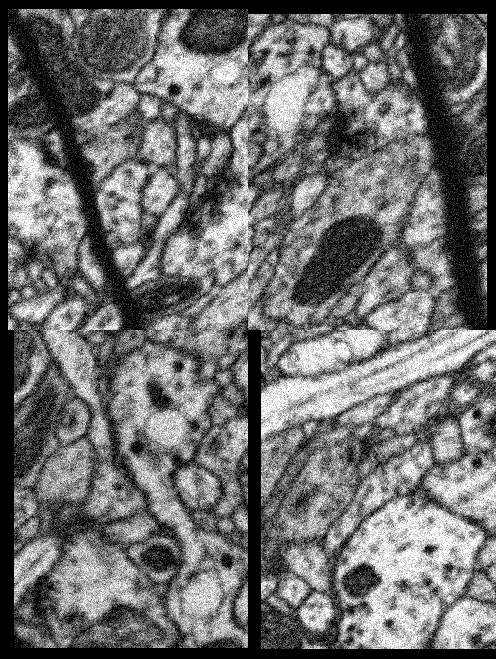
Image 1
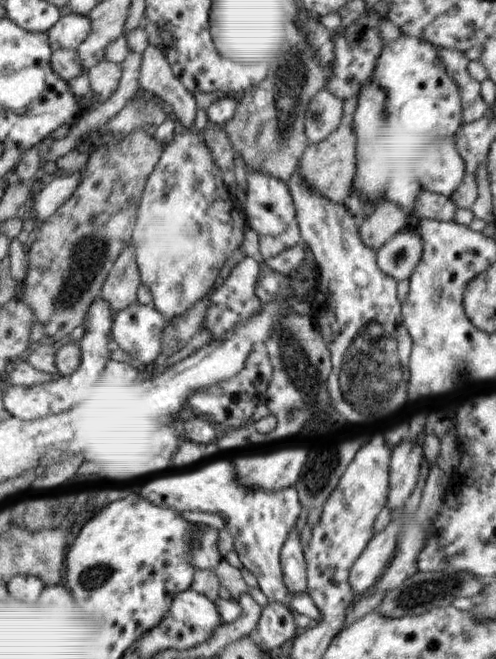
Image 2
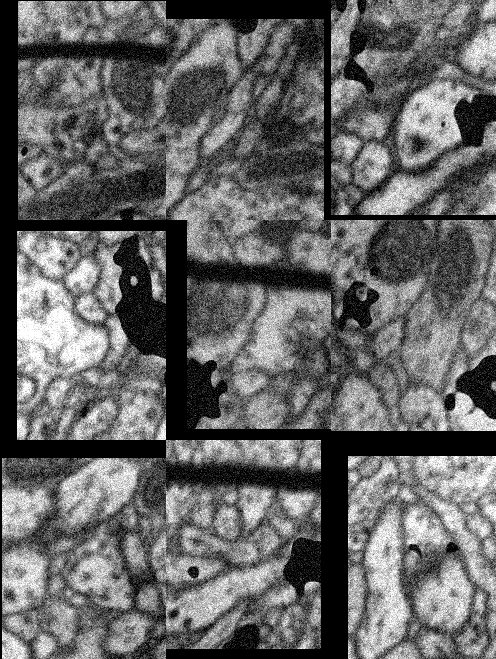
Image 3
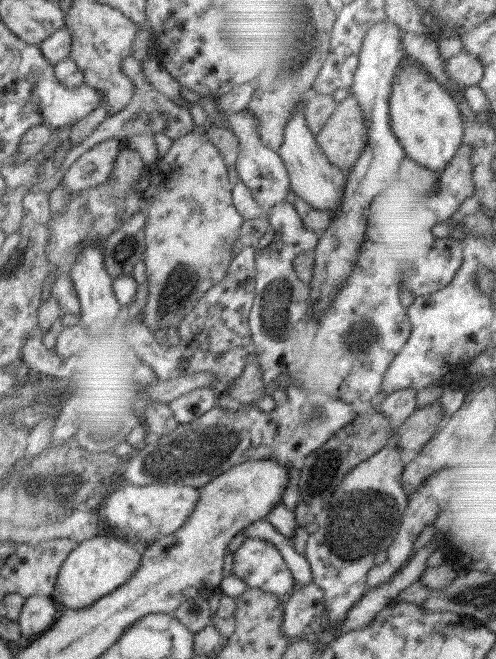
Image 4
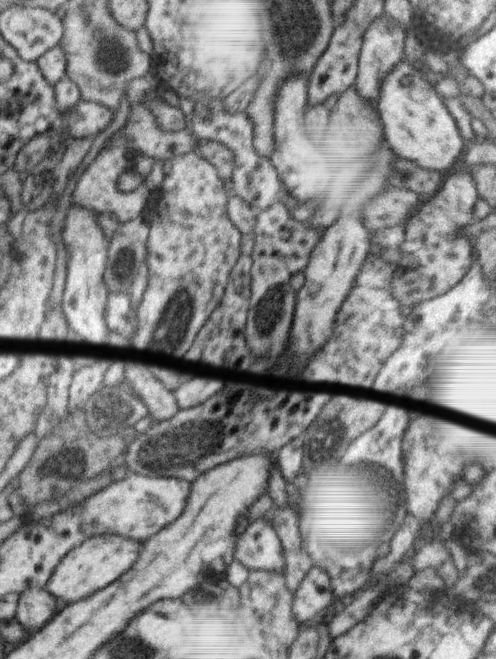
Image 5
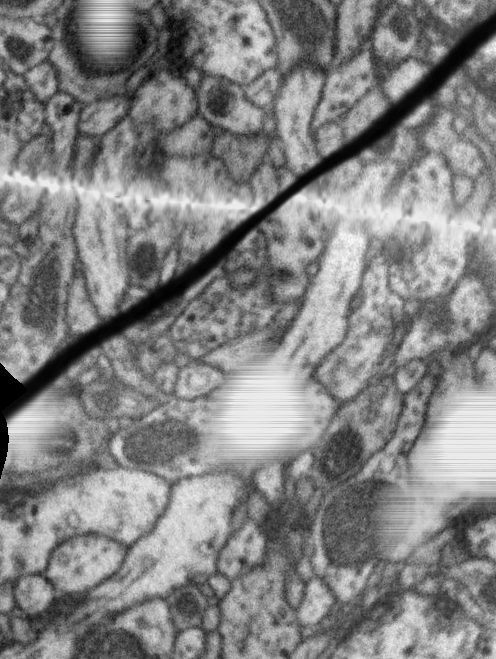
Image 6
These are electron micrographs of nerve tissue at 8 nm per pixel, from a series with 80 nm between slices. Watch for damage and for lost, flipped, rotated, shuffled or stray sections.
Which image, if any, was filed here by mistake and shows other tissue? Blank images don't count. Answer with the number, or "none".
none

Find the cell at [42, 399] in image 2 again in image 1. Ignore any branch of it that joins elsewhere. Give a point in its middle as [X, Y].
[365, 337]

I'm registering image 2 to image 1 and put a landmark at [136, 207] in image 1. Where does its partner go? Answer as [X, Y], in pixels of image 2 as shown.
[374, 504]

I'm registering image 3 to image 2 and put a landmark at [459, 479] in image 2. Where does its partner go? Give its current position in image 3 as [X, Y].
[308, 54]

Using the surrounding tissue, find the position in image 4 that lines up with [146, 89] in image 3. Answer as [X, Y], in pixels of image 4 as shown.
[290, 327]

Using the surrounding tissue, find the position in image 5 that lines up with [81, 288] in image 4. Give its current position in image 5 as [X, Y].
[80, 317]

